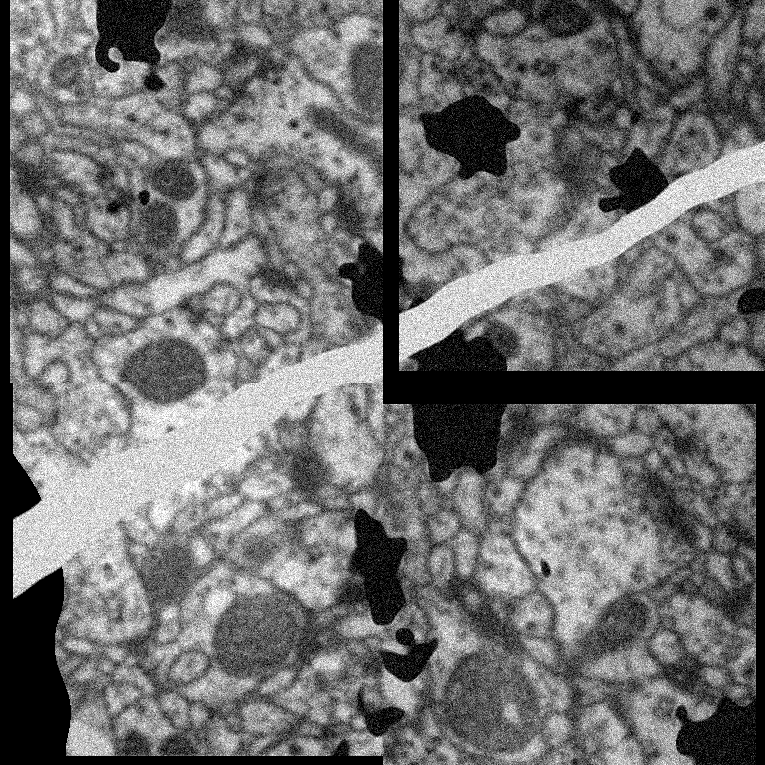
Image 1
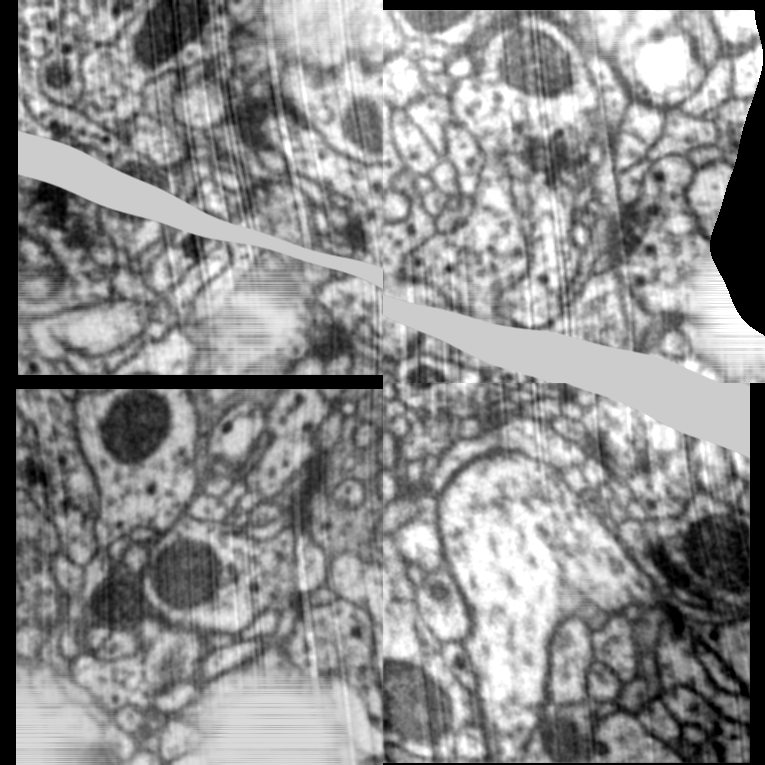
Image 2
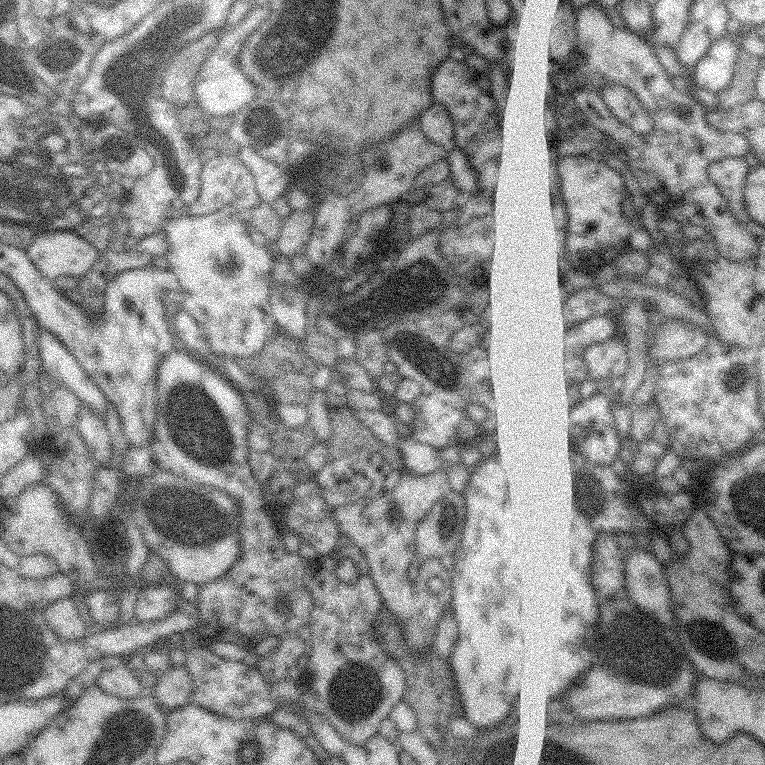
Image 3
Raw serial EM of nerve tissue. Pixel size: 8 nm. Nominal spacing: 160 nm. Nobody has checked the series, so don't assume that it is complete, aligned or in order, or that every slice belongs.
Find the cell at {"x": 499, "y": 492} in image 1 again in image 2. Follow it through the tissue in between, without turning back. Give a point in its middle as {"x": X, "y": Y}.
{"x": 538, "y": 440}

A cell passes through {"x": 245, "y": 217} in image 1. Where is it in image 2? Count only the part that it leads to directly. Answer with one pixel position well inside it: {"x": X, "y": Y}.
{"x": 207, "y": 268}

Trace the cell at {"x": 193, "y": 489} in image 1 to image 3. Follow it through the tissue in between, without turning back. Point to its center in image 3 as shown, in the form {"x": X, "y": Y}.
{"x": 134, "y": 321}

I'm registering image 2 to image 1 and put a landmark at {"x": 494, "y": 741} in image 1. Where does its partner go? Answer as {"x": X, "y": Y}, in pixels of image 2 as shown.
{"x": 408, "y": 750}

